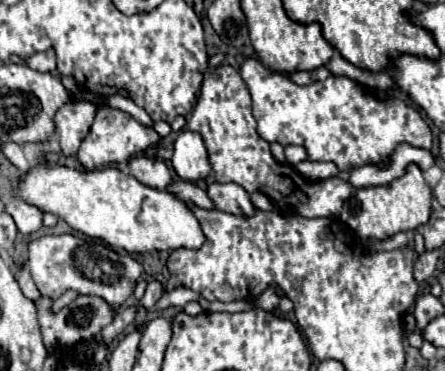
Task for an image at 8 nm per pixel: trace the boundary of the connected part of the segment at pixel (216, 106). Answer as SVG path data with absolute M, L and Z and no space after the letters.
M220 65L212 73L206 73L198 101L192 109L192 117L186 123L190 131L198 131L204 137L210 153L214 179L218 183L238 183L248 193L260 191L282 211L300 217L330 217L338 215L342 203L350 197L352 187L340 177L328 177L322 181L310 181L292 165L280 165L272 153L268 141L256 133L256 119L252 117L250 93L232 65Z

